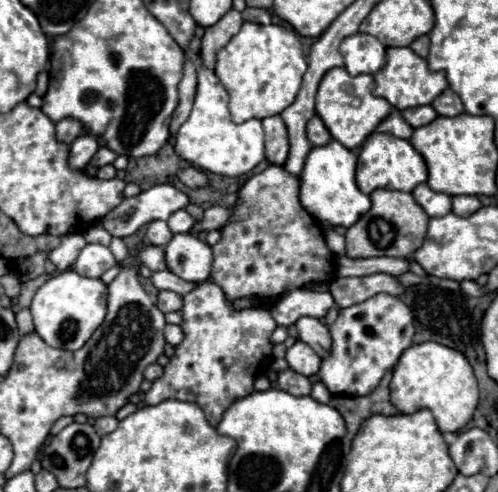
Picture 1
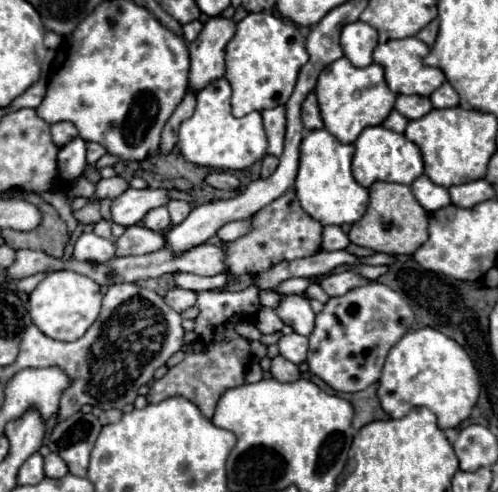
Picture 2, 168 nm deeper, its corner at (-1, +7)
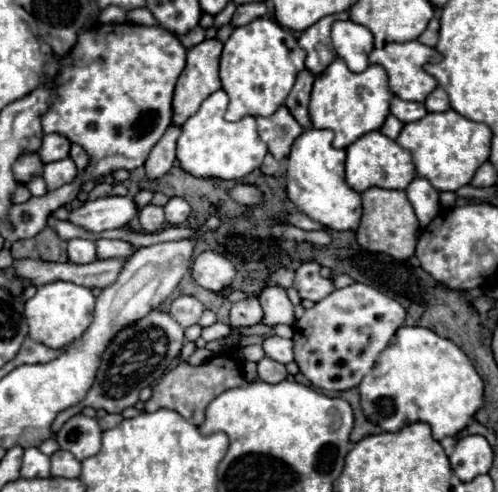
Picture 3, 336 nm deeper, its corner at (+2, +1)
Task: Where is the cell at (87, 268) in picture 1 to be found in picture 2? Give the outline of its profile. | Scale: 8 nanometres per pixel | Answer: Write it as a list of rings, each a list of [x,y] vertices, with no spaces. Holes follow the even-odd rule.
[[[83,233],[75,241],[73,257],[79,261],[109,261],[115,257],[115,245],[109,239],[103,239],[95,233]]]

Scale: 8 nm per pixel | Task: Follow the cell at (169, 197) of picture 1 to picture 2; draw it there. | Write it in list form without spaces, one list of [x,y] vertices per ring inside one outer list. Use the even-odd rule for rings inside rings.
[[[129,187],[125,193],[111,201],[111,221],[123,227],[137,225],[147,211],[165,205],[169,201],[165,189],[133,189]]]

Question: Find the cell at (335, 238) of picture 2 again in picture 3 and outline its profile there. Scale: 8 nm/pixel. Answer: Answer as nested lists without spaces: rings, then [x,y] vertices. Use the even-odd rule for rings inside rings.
[[[312,261],[302,263],[296,269],[294,287],[298,289],[302,299],[312,299],[312,301],[320,301],[320,299],[328,297],[332,291],[336,291],[332,279],[324,279],[318,271],[312,269]]]

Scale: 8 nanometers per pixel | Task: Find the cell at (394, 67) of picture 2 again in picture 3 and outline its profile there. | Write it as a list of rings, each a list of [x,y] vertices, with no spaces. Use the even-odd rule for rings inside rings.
[[[408,41],[408,43],[388,43],[382,49],[374,49],[370,53],[370,63],[378,63],[386,69],[388,81],[390,81],[390,91],[398,95],[404,101],[424,101],[434,89],[436,89],[436,79],[428,75],[422,67],[424,63],[434,63],[440,59],[440,53],[432,47],[422,45],[420,41]]]

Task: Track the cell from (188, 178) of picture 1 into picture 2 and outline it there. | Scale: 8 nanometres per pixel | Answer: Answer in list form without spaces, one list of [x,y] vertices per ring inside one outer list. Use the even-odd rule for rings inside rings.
[[[217,171],[217,173],[211,173],[211,175],[207,175],[207,179],[205,179],[209,185],[213,185],[213,187],[217,187],[217,189],[237,189],[239,187],[239,179],[235,177],[235,175],[231,175],[231,173],[227,173],[227,171]]]

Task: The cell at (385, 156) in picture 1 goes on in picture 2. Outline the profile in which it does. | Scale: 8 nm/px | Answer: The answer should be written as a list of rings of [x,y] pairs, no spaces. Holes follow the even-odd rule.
[[[381,125],[367,127],[355,141],[355,155],[353,155],[353,177],[359,185],[369,187],[375,181],[393,181],[411,185],[419,175],[423,175],[423,159],[415,143],[407,141],[401,133],[391,133]]]

